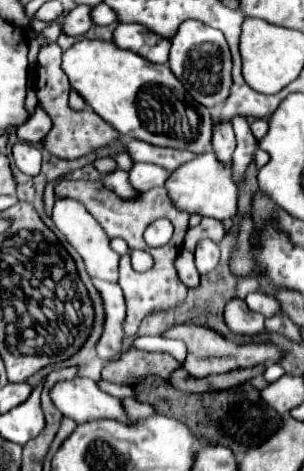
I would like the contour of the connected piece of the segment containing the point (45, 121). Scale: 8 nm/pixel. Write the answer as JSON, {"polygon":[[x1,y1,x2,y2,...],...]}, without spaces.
{"polygon":[[40,104,36,106,34,114,18,128,18,136,24,140,24,142,40,142,48,130,52,128,52,120,50,116,46,114,44,108,40,108]]}

